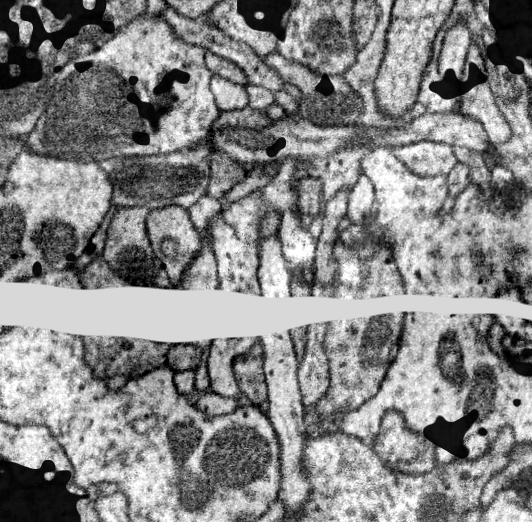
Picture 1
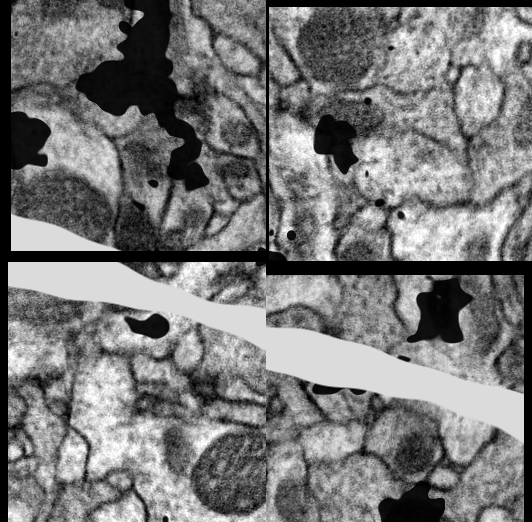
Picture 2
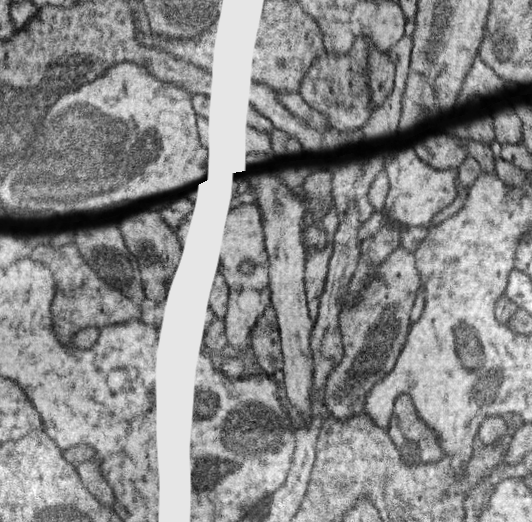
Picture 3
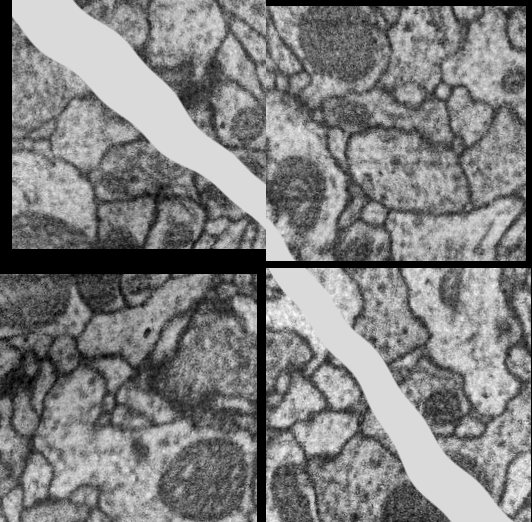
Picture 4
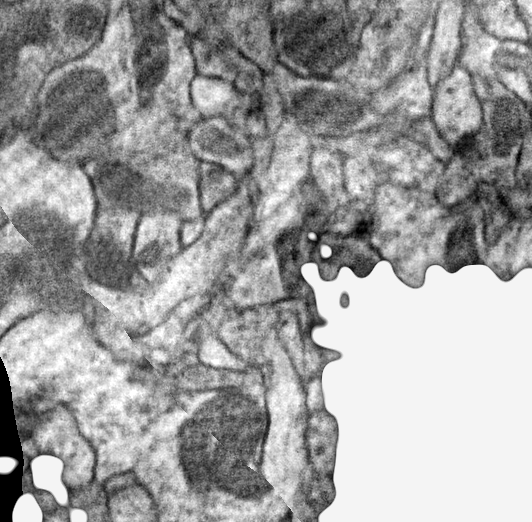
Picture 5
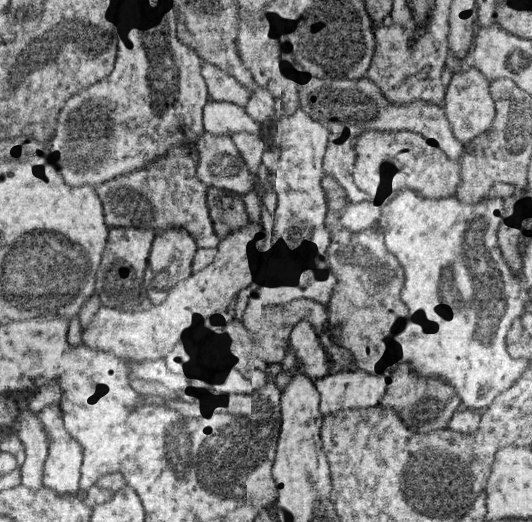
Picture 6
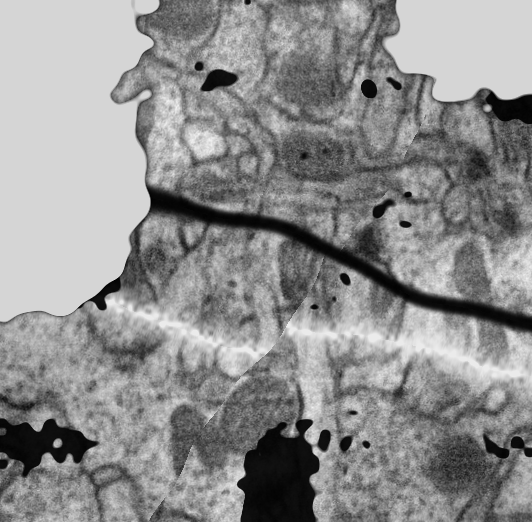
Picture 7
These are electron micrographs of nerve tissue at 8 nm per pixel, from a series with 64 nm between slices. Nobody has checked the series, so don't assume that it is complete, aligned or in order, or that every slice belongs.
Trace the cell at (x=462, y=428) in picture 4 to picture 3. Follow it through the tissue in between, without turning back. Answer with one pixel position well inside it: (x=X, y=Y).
(x=492, y=430)

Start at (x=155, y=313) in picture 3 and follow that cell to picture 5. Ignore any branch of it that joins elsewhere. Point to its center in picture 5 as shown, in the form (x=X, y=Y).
(x=192, y=307)

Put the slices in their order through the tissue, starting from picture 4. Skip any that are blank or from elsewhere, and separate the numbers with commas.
4, 2, 6, 5, 7, 1, 3

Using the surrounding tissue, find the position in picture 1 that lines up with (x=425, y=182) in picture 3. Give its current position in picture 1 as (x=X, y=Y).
(x=409, y=189)

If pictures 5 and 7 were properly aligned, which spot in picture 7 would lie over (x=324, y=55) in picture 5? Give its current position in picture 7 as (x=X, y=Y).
(x=316, y=96)

